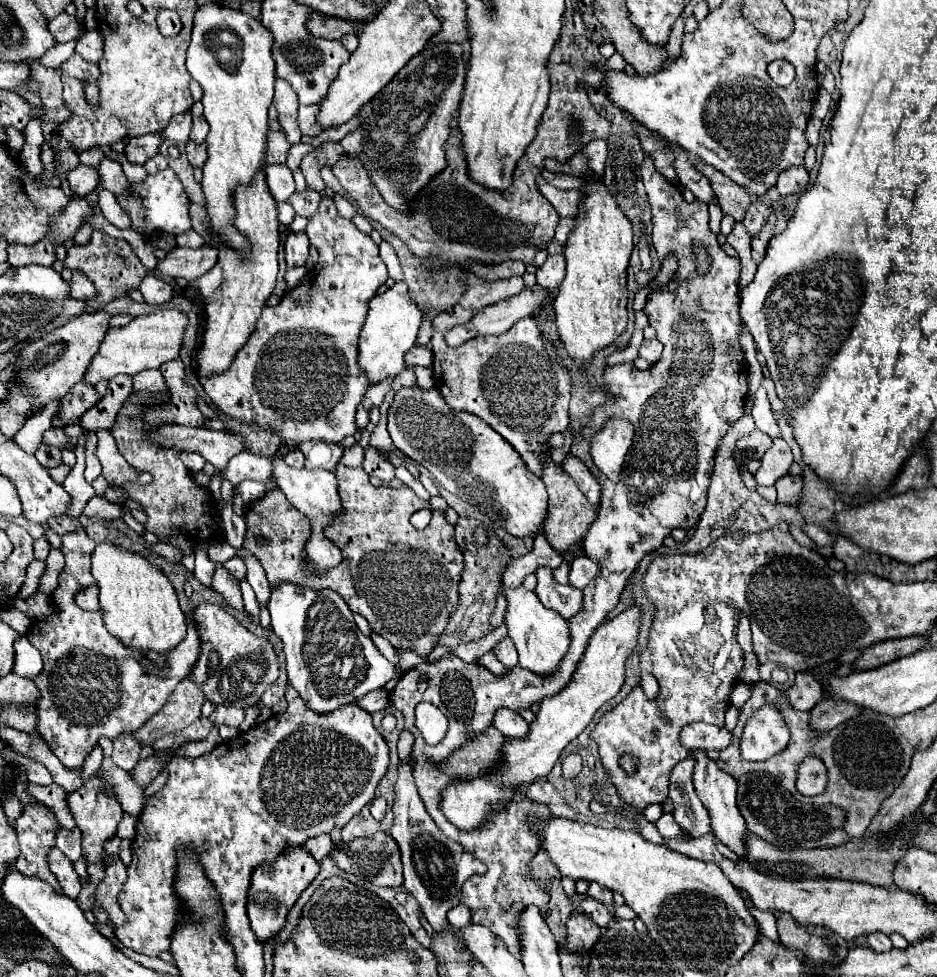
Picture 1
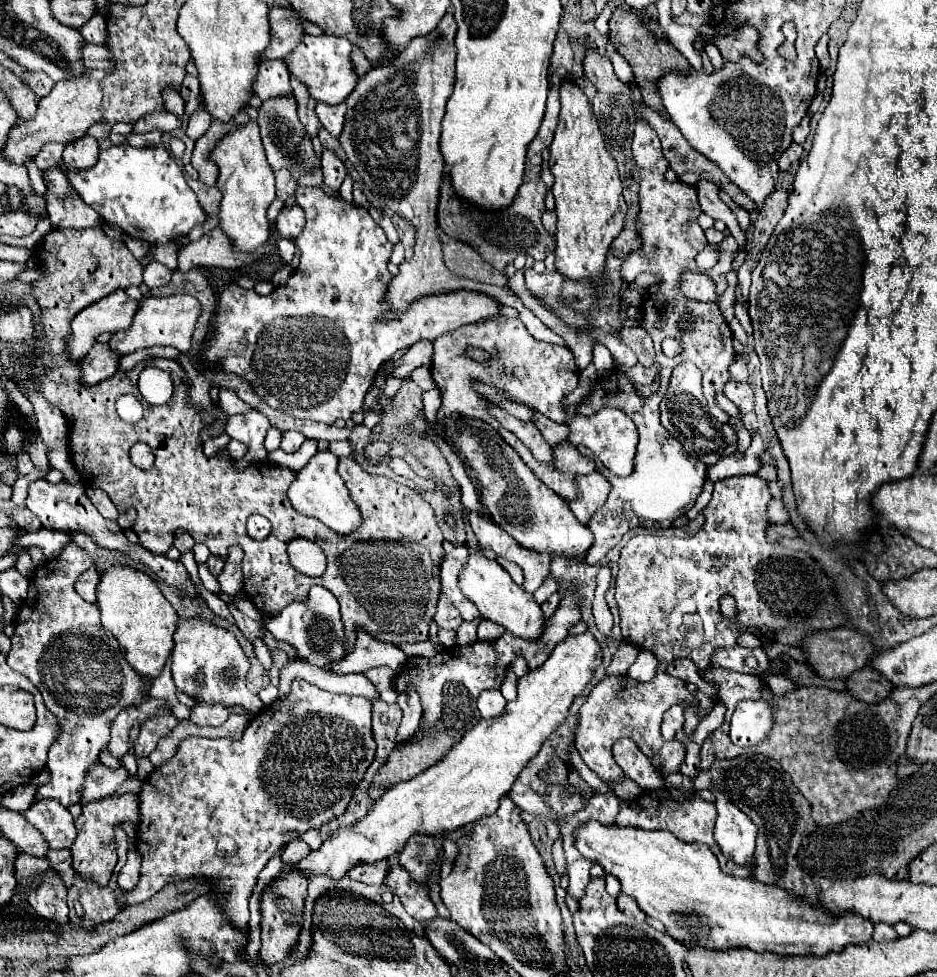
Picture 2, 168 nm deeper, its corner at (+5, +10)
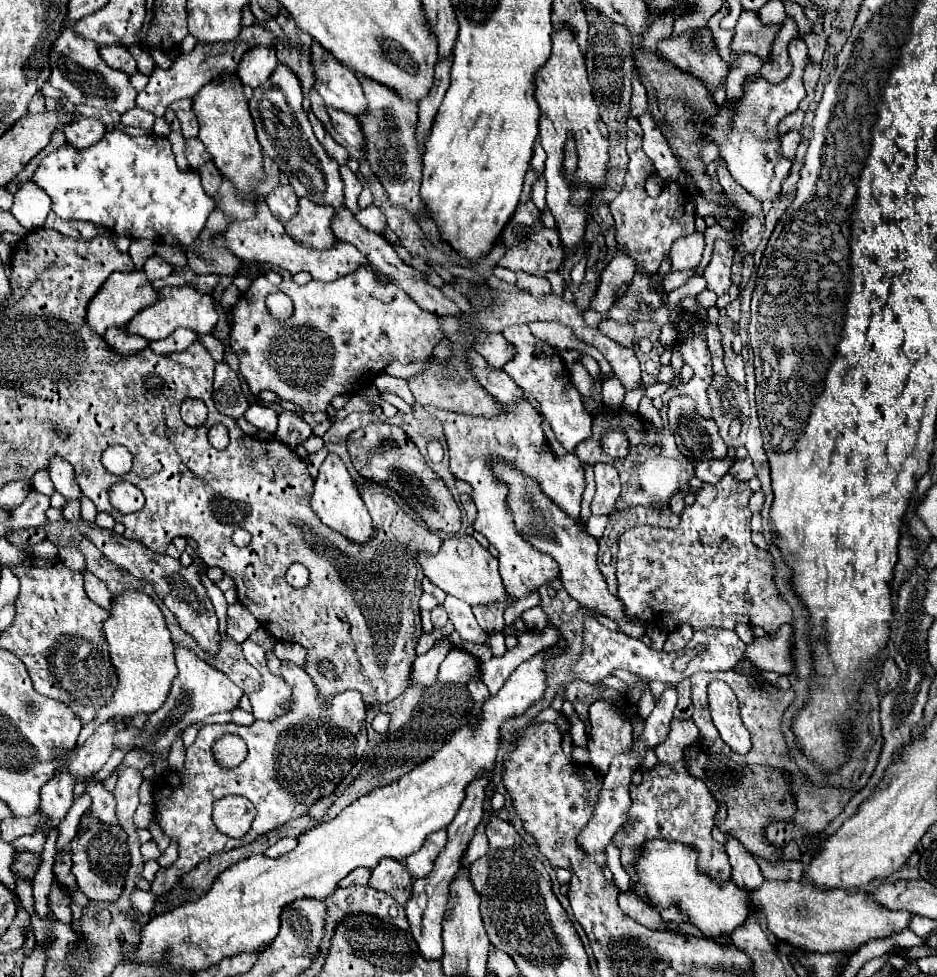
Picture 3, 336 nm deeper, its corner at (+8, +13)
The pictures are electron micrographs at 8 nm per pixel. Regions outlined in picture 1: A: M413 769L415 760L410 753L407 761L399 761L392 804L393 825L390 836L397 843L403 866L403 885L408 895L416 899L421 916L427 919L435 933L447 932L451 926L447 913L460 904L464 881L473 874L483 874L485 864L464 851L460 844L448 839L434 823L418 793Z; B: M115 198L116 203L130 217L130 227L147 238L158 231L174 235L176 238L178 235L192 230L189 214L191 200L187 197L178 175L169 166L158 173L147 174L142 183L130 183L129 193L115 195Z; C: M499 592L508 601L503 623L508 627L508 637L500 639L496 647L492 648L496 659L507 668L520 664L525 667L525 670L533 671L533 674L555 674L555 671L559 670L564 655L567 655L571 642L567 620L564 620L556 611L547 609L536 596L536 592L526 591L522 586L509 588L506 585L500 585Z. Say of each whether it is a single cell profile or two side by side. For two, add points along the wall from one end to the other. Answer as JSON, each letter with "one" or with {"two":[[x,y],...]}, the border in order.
{"A":"one","B":"one","C":{"two":[[509,636],[515,647],[519,663]]}}

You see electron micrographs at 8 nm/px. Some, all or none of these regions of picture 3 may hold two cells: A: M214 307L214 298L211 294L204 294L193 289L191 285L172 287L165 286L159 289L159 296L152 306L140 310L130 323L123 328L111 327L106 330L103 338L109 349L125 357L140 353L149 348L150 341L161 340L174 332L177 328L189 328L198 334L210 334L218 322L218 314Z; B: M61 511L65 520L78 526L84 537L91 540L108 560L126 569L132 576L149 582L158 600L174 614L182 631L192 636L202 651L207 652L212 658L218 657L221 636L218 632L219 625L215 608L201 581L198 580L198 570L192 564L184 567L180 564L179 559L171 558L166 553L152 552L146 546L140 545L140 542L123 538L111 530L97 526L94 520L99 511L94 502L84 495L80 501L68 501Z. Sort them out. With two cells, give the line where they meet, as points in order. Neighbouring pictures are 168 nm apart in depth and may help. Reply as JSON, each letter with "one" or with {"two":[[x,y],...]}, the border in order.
{"A":{"two":[[125,327],[131,333],[143,335],[150,340]]},"B":{"two":[[79,501],[79,517],[86,524],[95,523]]}}

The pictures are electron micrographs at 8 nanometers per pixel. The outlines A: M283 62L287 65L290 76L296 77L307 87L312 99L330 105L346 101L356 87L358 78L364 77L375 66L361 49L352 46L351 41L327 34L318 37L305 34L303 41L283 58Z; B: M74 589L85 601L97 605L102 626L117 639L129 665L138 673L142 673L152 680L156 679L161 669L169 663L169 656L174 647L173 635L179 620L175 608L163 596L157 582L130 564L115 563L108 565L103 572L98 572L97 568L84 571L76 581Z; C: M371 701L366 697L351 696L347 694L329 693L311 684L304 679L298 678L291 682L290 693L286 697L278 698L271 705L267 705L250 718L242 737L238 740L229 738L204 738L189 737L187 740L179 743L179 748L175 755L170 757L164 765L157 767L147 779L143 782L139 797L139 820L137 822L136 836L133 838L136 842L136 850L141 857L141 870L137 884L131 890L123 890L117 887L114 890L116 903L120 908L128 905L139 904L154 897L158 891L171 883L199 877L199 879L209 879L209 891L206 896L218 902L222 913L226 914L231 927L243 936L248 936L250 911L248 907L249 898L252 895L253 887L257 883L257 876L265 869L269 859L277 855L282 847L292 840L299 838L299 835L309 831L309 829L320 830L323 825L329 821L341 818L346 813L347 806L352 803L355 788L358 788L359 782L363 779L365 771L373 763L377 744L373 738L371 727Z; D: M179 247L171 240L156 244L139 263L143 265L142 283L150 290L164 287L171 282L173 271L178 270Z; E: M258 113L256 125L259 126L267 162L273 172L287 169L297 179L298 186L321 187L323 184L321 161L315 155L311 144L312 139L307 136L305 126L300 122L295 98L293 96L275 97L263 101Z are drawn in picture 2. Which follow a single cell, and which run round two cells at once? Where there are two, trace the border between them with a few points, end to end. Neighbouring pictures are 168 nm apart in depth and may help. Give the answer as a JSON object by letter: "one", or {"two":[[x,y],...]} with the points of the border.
{"A":{"two":[[354,46],[349,54],[349,59],[351,68],[357,78]]},"B":{"two":[[100,572],[95,589],[96,603]]},"C":"one","D":{"two":[[144,268],[152,260],[156,260],[163,263],[172,272]]},"E":"one"}

